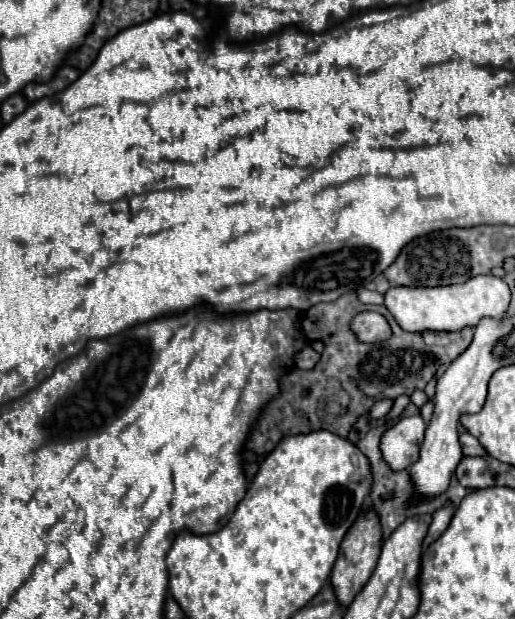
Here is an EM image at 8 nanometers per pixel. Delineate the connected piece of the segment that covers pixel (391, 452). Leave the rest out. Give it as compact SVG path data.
M420 414L404 416L386 428L380 440L380 450L384 462L394 472L406 470L418 460L420 446L424 442L424 430L426 422Z

